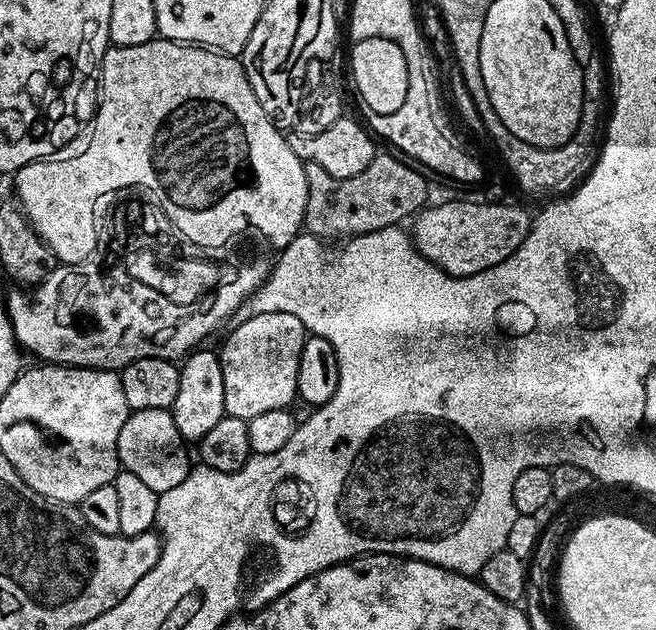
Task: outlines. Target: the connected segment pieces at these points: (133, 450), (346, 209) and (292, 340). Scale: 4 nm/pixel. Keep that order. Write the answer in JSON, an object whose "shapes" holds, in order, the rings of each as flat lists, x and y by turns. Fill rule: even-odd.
{"shapes":[[[166,408,132,412,122,426,122,434,118,434,118,458,123,471,138,474,150,490,158,493,178,486,186,478,190,471,188,448,182,434,178,434,178,426,174,426,171,411]],[[381,151,370,162,370,166,362,170,362,174,354,174,354,178,345,180,336,180,326,174,322,166,305,163,308,197,304,211,304,228,321,238,351,238,382,230,391,224,399,225,404,222,400,220,407,216,415,217,429,203,425,173,416,171,413,165,405,162,399,155,388,152]],[[275,312,246,318,233,329,218,348,222,386,226,389,225,413,248,421,257,414,266,414,266,410,288,408,297,397,298,362,306,339,302,322,294,314]]]}

